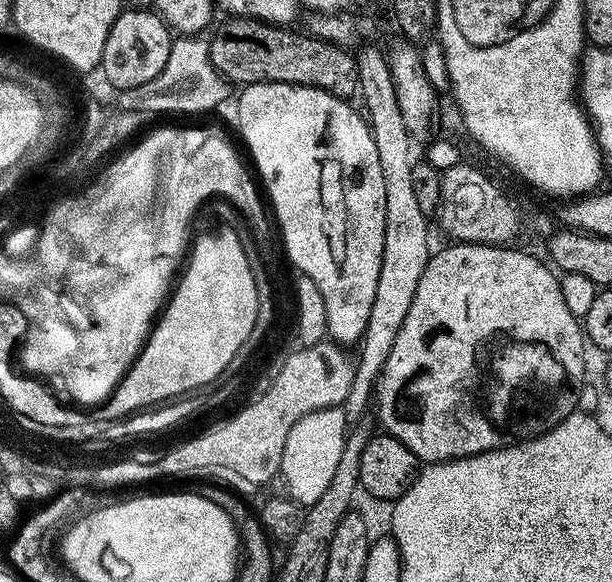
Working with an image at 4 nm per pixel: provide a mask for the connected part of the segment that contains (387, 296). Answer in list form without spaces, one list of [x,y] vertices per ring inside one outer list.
[[[362,45],[356,51],[355,62],[359,74],[359,94],[362,94],[365,102],[364,111],[377,146],[381,174],[385,181],[385,244],[382,246],[381,273],[378,276],[373,309],[359,342],[359,356],[355,358],[353,384],[350,385],[341,407],[349,422],[355,422],[355,419],[361,417],[367,406],[369,410],[375,382],[384,368],[390,349],[393,348],[397,332],[408,315],[417,284],[424,275],[431,255],[429,218],[421,212],[413,189],[412,168],[415,160],[414,157],[411,158],[411,135],[404,124],[396,98],[388,57],[383,50],[381,52],[367,45]]]

